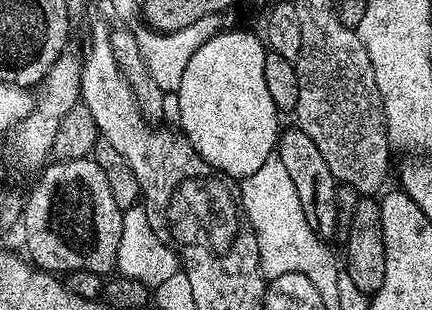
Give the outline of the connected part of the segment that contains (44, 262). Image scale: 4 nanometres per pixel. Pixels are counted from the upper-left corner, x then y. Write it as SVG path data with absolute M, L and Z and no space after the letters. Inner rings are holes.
M94 158L61 160L48 163L38 176L39 181L32 186L31 193L26 193L21 217L23 240L27 243L26 255L30 263L52 274L66 274L73 270L93 270L100 274L114 273L117 245L121 242L124 209L119 208L117 202L113 202L109 181L105 179L101 166L97 166Z

